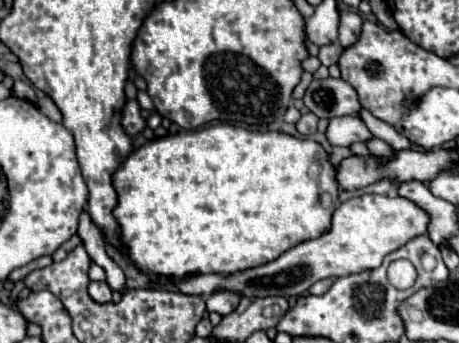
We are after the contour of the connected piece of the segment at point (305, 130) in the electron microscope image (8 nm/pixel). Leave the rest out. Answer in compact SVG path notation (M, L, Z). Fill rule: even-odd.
M305 113L305 115L301 115L301 119L297 121L297 131L299 131L299 135L303 135L303 137L311 137L315 131L317 131L317 117L313 115L313 113Z

